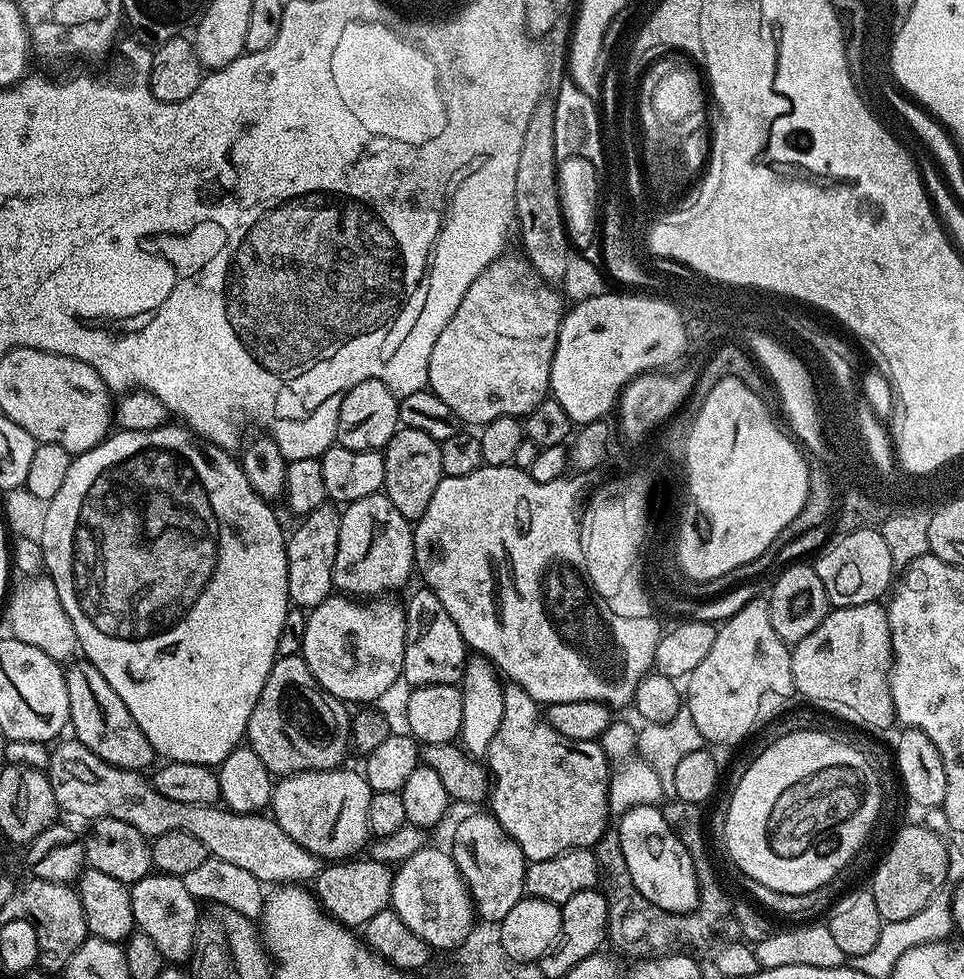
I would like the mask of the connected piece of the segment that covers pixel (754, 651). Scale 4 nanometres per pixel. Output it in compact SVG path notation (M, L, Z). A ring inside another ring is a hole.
M754 599L748 605L735 609L729 616L732 617L724 625L721 623L717 627L714 646L710 646L710 654L706 654L706 658L702 658L702 662L698 662L698 666L687 677L686 705L692 720L698 726L705 741L713 740L716 744L736 744L744 739L747 741L757 731L758 727L752 723L752 720L756 720L756 700L760 700L760 692L774 690L780 702L786 702L794 696L792 653L789 645L778 638L770 622L767 599Z

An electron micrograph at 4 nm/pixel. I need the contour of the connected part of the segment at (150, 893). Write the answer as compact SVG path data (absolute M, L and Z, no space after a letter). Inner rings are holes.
M149 874L131 885L132 919L135 927L154 941L154 946L164 955L165 961L184 962L192 954L198 919L198 901L186 890L179 876Z

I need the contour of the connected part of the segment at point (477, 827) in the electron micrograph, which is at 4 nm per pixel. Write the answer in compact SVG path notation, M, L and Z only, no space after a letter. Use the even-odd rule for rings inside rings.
M487 811L476 812L473 816L464 816L456 833L452 836L450 855L458 866L460 877L468 888L475 915L483 923L499 924L510 910L526 893L524 890L524 869L526 861L522 850L506 834L506 830L497 822L495 816Z

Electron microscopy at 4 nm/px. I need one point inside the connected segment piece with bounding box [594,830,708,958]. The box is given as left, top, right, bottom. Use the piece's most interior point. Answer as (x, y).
(636, 925)

